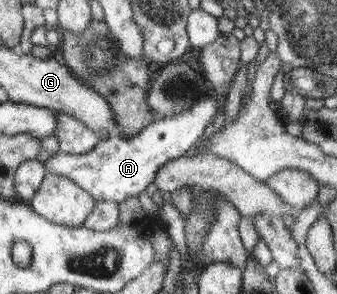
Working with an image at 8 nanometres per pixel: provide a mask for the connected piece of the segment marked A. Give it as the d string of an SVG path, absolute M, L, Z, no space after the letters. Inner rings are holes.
M207 93L194 102L186 111L178 112L170 117L163 117L158 121L145 125L136 135L130 137L122 137L118 129L115 129L108 138L99 142L86 153L83 154L67 154L58 152L48 158L44 163L46 168L53 171L55 174L65 175L70 181L73 181L77 186L86 190L95 201L115 202L117 204L125 202L127 198L138 196L143 192L151 182L154 182L156 172L169 160L179 158L191 148L198 144L199 138L205 132L205 128L219 114L218 101L213 93Z

